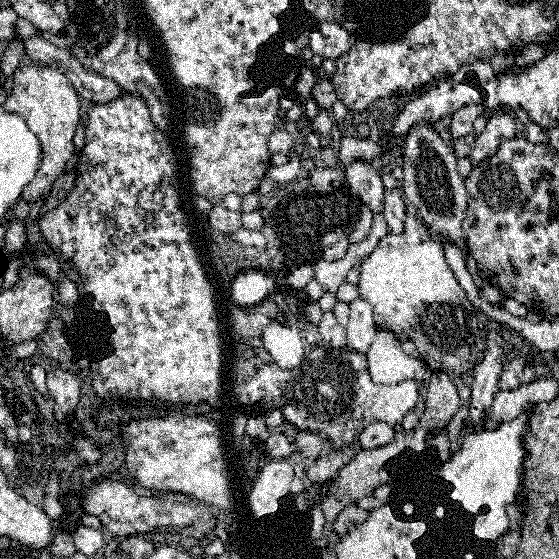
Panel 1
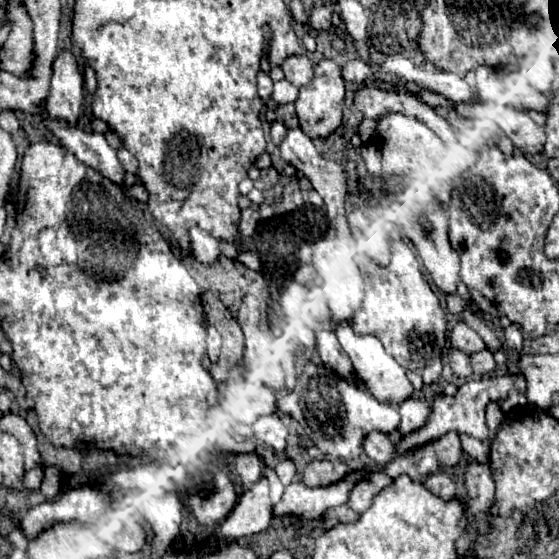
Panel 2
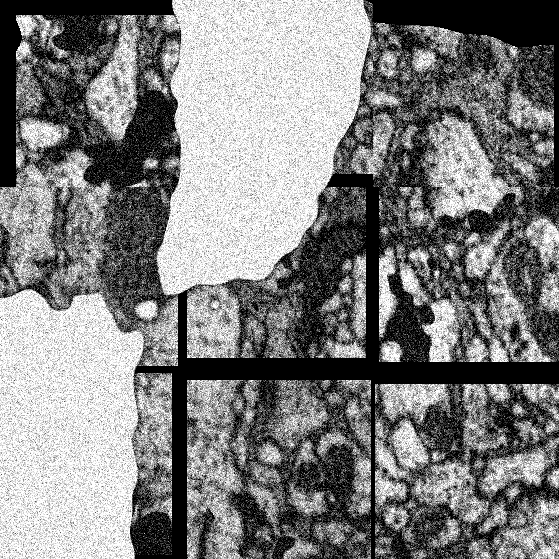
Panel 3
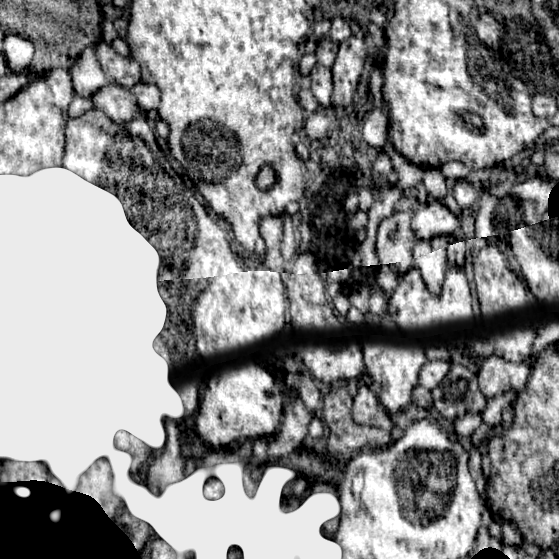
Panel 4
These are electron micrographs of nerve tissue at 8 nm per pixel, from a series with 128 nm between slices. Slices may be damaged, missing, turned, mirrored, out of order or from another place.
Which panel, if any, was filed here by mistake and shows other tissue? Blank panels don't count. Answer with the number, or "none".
none

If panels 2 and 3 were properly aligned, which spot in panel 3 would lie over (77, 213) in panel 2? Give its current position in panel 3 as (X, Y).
(121, 213)

